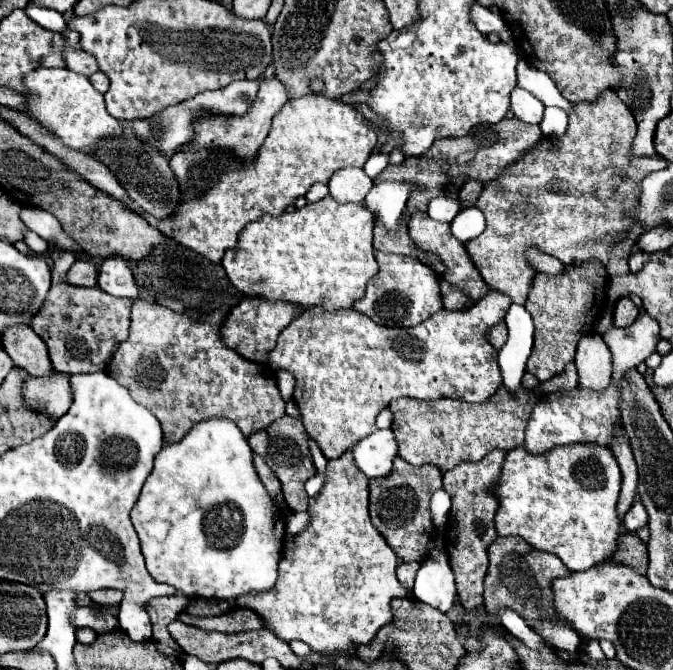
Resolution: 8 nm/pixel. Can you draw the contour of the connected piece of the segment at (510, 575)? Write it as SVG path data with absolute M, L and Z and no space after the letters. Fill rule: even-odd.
M506 536L506 538L496 538L496 542L488 548L488 558L490 558L490 568L484 582L484 608L492 616L494 626L500 624L496 620L496 610L502 608L514 610L518 616L526 620L530 628L542 622L560 622L568 626L564 618L556 616L556 608L552 604L554 594L550 590L552 580L572 574L572 570L568 570L558 556L536 550L518 536ZM542 608L544 608L544 616L542 616Z

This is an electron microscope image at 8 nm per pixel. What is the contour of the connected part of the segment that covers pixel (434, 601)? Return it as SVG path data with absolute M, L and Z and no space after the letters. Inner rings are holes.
M444 556L442 560L426 560L416 574L412 594L424 604L448 612L456 600L456 582L450 562Z

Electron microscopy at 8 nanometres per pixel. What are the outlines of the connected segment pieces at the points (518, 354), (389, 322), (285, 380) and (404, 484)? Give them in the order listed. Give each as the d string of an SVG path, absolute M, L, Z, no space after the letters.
M512 304L506 314L506 326L510 336L508 342L498 350L498 364L502 370L504 386L514 392L518 390L520 380L526 372L526 362L534 340L534 324L524 306Z
M376 252L380 272L368 282L366 296L354 304L356 312L366 314L370 320L382 326L418 326L434 312L442 308L440 276L420 260L408 256L396 256L388 252Z
M278 370L276 380L278 380L278 388L282 392L282 398L288 402L288 398L292 398L292 392L294 392L294 376L292 376L292 372Z
M398 456L394 468L384 478L370 480L370 518L374 528L386 538L388 546L402 562L424 562L428 558L428 544L436 528L430 518L430 498L442 488L442 472L432 466L404 464Z

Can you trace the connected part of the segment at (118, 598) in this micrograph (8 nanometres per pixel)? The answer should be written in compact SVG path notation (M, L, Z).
M96 590L88 596L92 598L92 602L96 602L100 606L108 606L108 608L116 608L124 598L124 594L120 590Z

